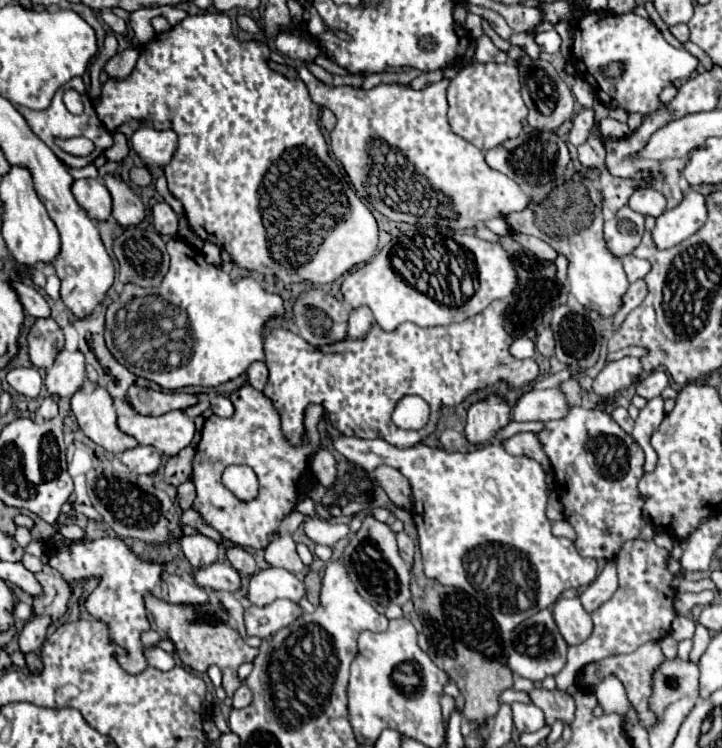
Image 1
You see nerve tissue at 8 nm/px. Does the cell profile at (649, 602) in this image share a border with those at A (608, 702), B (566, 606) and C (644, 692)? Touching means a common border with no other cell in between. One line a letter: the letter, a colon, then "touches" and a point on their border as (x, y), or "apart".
A: apart
B: touches (588, 636)
C: touches (625, 653)

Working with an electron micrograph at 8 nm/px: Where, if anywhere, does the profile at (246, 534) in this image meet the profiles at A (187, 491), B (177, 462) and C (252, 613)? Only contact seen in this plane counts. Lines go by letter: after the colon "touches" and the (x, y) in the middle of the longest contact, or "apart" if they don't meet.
A: touches (195, 492)
B: touches (192, 464)
C: apart

